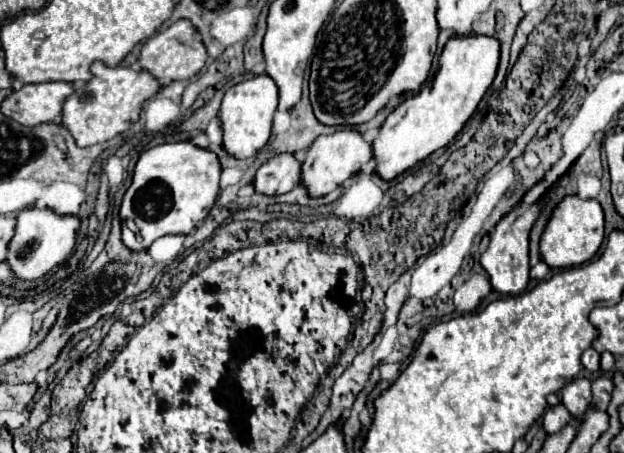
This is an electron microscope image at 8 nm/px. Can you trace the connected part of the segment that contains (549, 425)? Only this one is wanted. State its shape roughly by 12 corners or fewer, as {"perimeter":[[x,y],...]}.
{"perimeter":[[562,404],[548,408],[542,418],[544,432],[560,432],[570,422]]}

